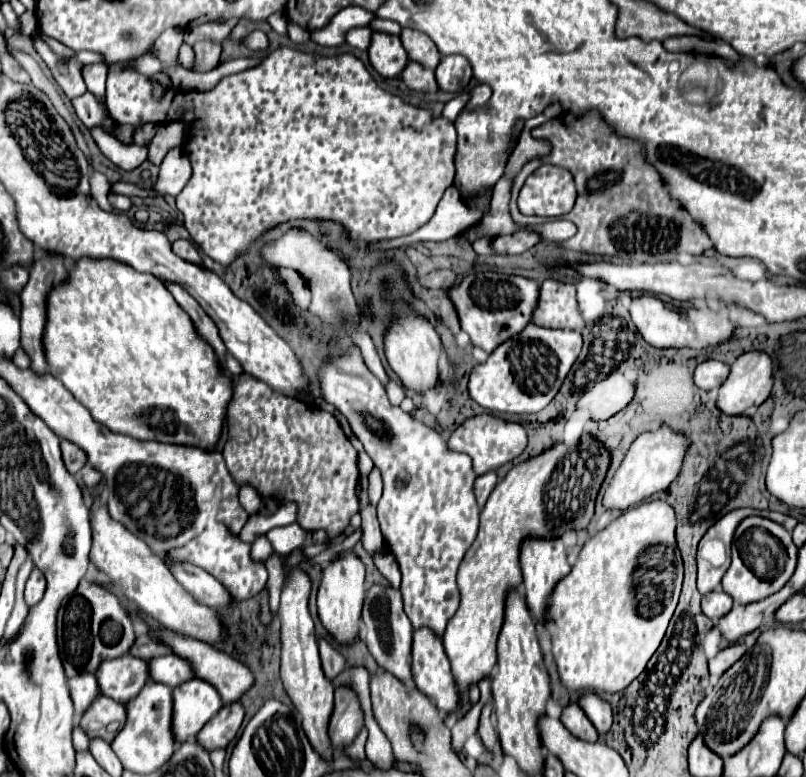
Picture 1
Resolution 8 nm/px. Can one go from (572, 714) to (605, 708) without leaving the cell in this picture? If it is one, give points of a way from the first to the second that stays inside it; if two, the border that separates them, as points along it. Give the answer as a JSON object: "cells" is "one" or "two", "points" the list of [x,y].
{"cells":"two","points":[[577,702],[595,726],[598,736]]}

